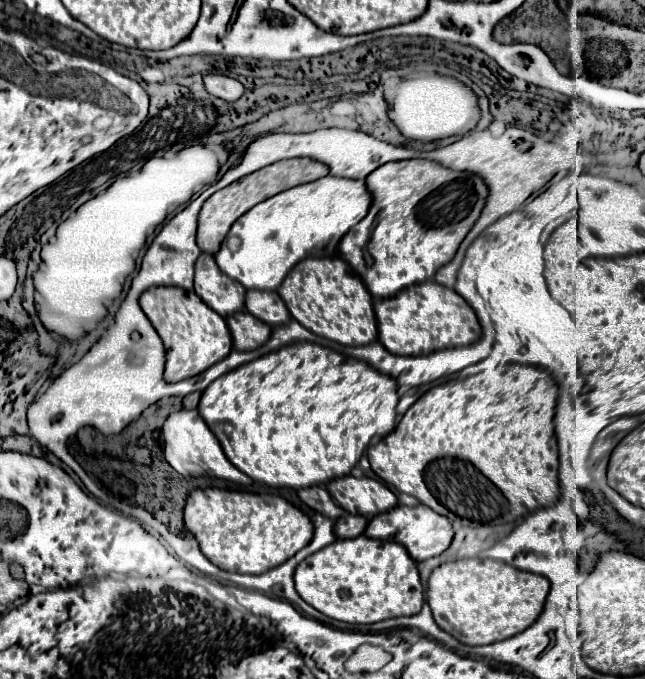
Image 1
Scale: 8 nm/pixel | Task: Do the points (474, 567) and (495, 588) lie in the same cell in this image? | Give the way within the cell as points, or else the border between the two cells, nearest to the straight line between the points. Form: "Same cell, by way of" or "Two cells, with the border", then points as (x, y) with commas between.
Same cell, by way of (485, 579)

